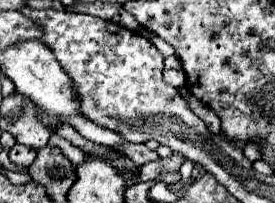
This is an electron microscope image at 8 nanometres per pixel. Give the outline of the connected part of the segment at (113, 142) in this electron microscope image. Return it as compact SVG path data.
M65 118L65 122L69 122L77 132L81 132L81 136L85 134L85 138L91 138L91 142L97 142L97 144L105 144L105 146L111 146L111 148L117 148L121 144L129 144L121 134L109 130L109 128L103 128L91 120L85 120L85 118Z

